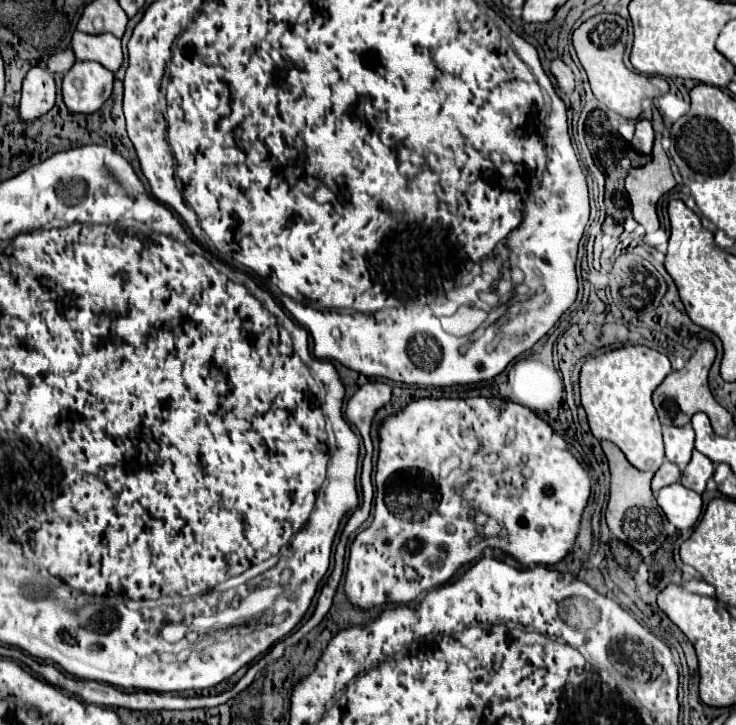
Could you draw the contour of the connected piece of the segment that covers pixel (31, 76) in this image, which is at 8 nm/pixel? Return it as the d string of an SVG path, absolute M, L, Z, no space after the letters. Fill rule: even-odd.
M33 67L23 81L19 119L33 121L45 115L55 105L55 93L57 93L57 87L55 87L53 75L47 69Z

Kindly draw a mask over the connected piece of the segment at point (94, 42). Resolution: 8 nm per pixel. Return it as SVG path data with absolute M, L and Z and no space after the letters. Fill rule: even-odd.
M75 31L71 37L71 49L77 61L97 61L113 73L123 63L121 41L111 33L89 35L89 33Z

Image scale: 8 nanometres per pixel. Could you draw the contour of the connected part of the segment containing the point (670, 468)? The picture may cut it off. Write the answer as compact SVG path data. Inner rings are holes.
M665 461L665 463L657 469L657 473L653 475L653 479L651 479L651 489L653 489L653 493L657 493L659 489L663 489L663 487L667 487L667 485L677 483L679 479L681 479L681 471L679 471L671 461Z

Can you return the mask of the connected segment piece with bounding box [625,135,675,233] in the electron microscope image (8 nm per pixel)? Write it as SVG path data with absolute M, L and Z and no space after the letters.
M661 135L655 137L655 143L653 143L653 153L651 153L651 161L643 167L637 167L637 169L631 169L627 179L625 179L625 189L629 193L629 201L631 201L631 215L633 219L645 227L647 233L651 231L657 231L659 229L659 219L657 219L657 209L655 209L655 203L657 199L671 191L675 187L675 179L671 175L671 167L669 167L669 157L667 153L663 151L661 147Z

